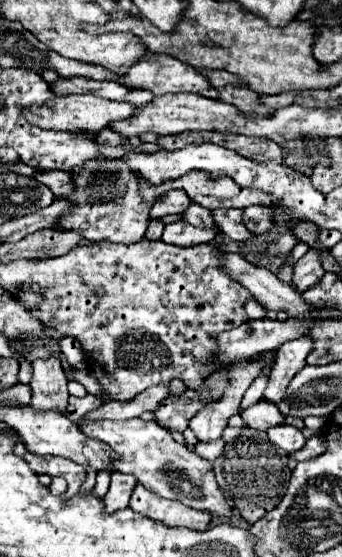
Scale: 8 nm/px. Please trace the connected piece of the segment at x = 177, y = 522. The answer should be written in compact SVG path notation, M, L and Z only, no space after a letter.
M137 484L133 494L131 494L131 502L129 506L151 518L157 520L165 526L183 526L183 528L191 528L191 530L207 530L209 522L211 522L211 514L205 510L193 510L177 500L167 500L151 490L147 490L143 484Z

